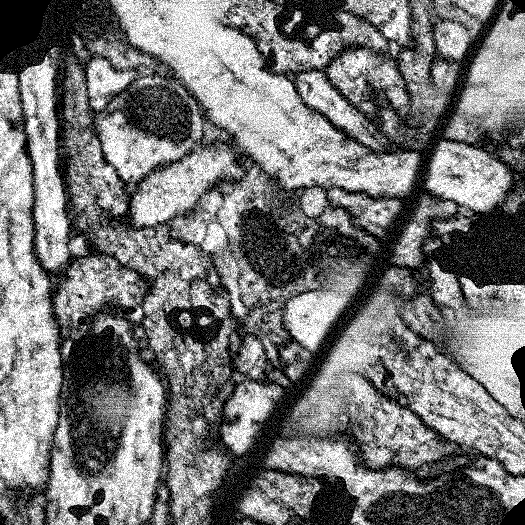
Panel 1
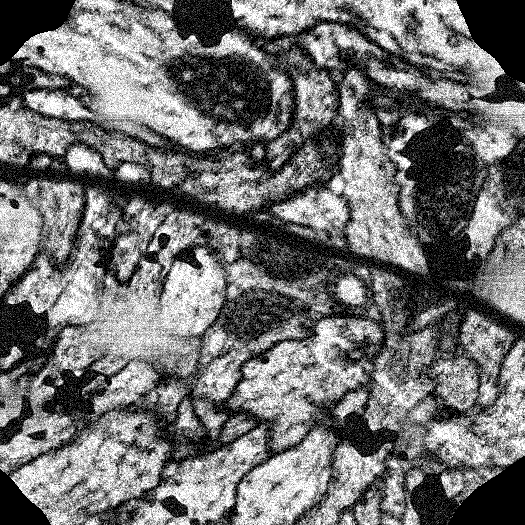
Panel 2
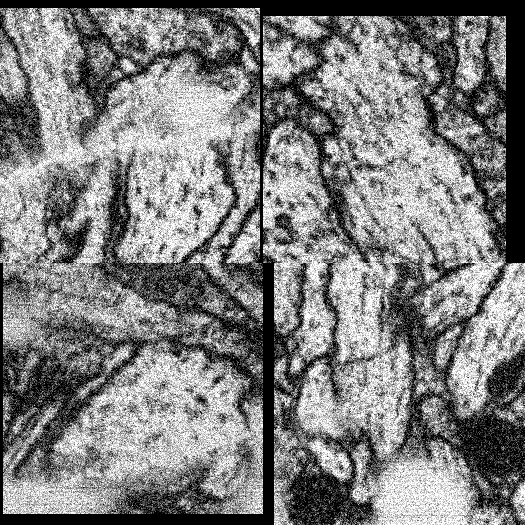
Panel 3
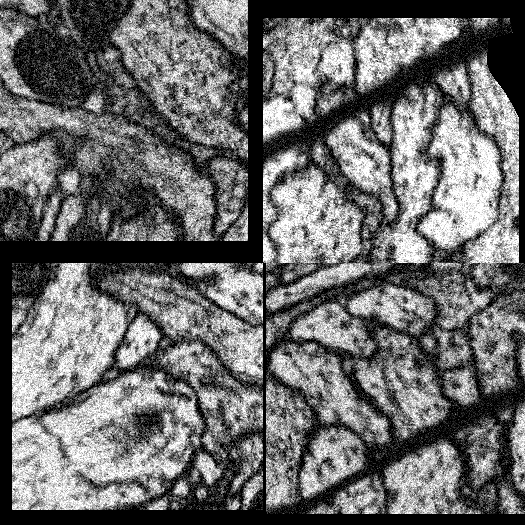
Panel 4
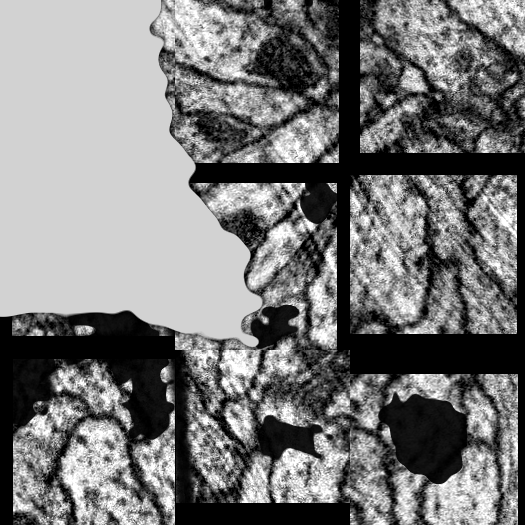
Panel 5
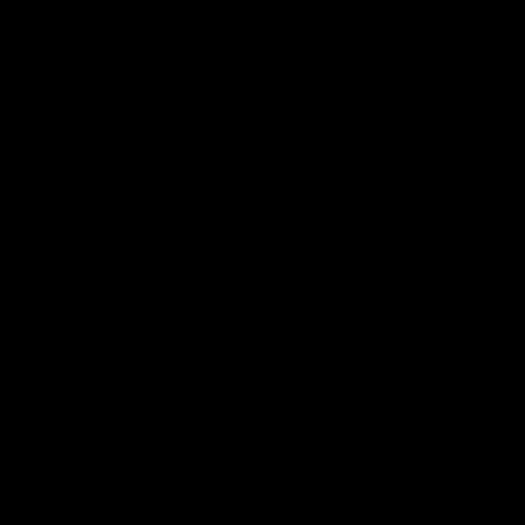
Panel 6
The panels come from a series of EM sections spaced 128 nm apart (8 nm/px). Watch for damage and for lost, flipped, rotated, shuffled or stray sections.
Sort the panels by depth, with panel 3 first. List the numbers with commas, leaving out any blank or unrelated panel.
3, 5, 4, 2, 1

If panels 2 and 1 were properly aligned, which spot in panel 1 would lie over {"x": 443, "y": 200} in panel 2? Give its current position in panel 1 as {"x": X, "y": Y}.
{"x": 164, "y": 114}

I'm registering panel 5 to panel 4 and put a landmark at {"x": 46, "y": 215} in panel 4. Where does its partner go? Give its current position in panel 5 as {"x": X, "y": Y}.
{"x": 274, "y": 222}

